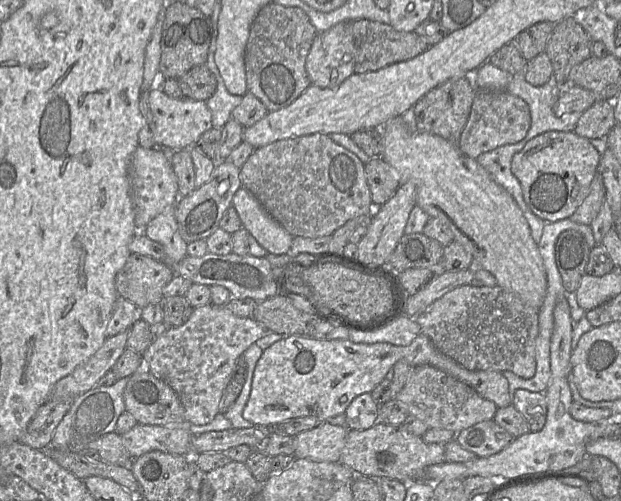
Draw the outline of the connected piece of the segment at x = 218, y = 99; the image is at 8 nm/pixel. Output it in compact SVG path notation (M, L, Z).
M212 42L208 51L206 66L214 75L217 87L215 93L206 101L206 104L212 115L212 127L222 129L226 122L232 118L232 111L241 103L243 96L228 92L214 61L215 49L215 42Z

